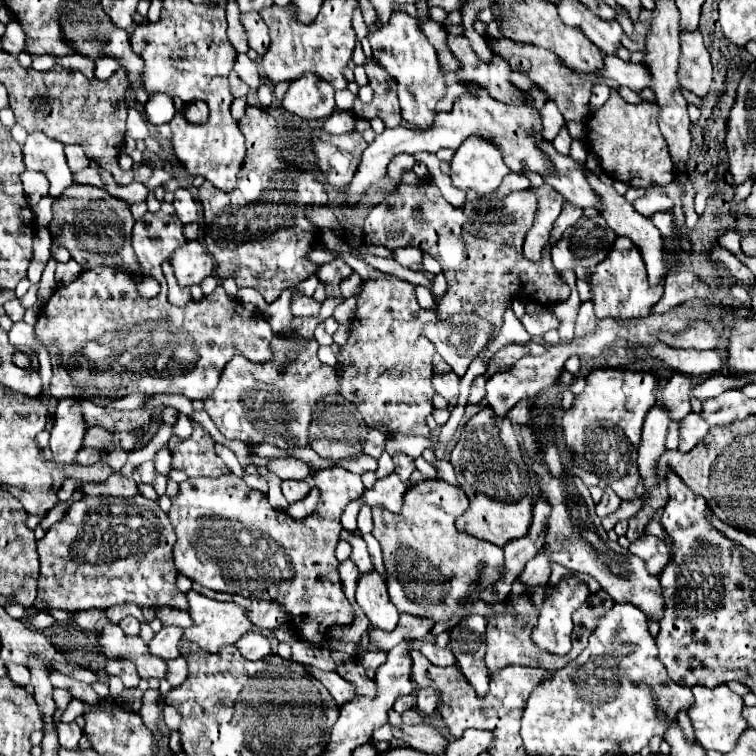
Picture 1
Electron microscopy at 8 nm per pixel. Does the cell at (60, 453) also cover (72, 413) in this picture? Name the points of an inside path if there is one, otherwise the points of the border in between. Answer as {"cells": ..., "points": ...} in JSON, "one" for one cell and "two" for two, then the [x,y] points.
{"cells":"one","points":[[73,433]]}

